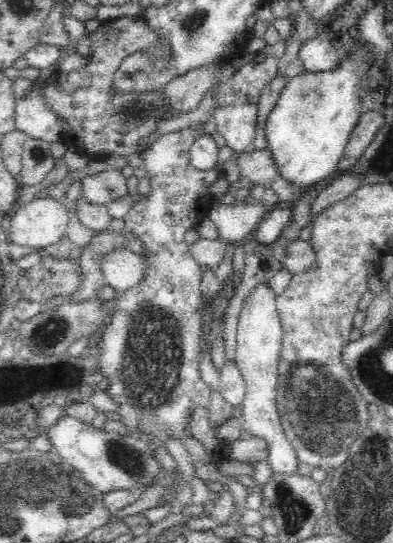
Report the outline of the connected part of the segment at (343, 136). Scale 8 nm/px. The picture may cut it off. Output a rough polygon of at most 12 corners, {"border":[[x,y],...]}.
{"border":[[363,43],[287,79],[267,149],[297,192],[338,174],[364,112]]}

